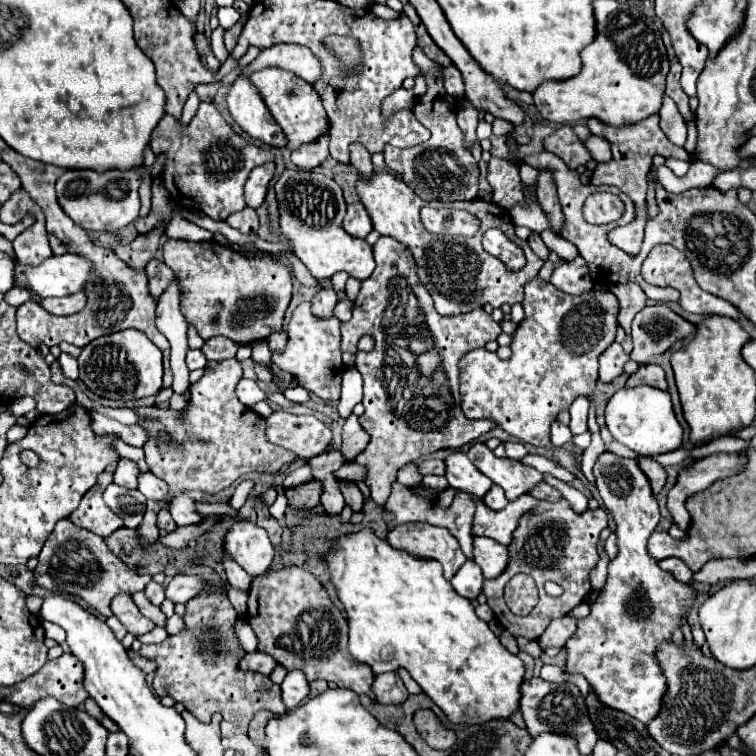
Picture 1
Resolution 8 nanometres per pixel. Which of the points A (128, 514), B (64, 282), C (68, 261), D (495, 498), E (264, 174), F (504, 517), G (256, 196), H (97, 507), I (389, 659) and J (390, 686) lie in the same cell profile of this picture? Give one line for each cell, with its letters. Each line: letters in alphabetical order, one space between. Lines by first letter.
A
B C
D
E G
F
H
I
J

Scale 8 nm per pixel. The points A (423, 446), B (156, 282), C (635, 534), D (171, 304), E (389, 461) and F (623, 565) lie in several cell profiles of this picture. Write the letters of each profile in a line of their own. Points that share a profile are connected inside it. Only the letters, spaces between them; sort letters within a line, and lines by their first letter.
A E
B
C F
D

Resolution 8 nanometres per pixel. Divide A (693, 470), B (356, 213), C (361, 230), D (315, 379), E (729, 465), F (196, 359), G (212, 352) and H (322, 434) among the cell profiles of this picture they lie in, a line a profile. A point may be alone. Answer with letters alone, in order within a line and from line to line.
A E
B C
D
F
G
H

